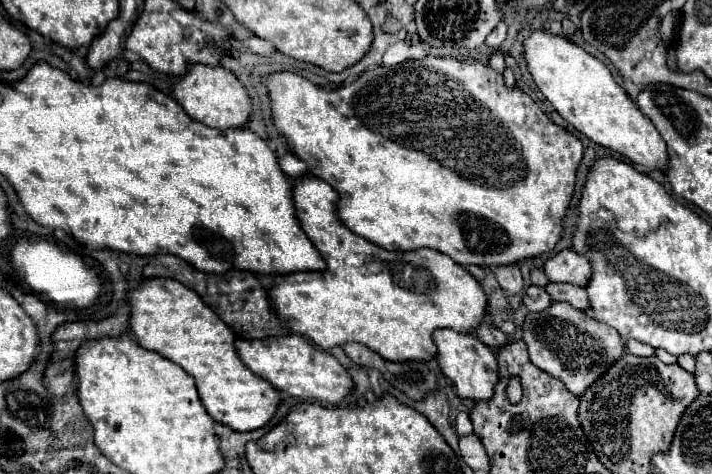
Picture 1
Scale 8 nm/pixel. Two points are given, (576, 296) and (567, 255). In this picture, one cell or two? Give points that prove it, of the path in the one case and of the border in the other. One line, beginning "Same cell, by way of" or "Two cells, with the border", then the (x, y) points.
Two cells, with the border (550, 282), (584, 286)

